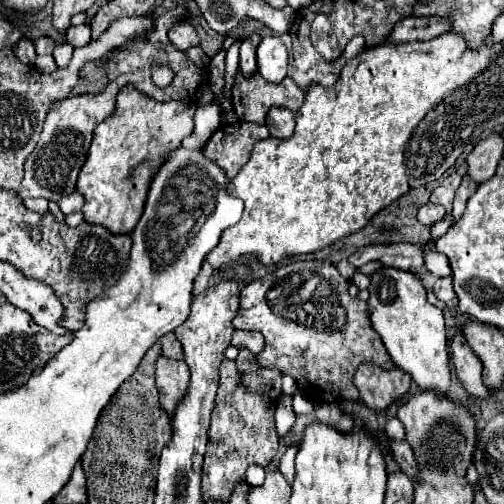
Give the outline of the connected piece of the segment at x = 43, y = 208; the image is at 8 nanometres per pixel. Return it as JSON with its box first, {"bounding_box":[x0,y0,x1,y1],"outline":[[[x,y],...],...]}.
{"bounding_box":[24,198,48,214],"outline":[[[26,198],[24,206],[32,212],[40,212],[40,214],[48,212],[48,200],[44,200],[44,198]]]}

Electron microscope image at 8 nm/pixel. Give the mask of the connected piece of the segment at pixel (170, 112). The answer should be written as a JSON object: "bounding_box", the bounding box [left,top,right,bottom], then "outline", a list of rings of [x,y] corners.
{"bounding_box":[76,86,194,234],"outline":[[[134,86],[116,96],[116,112],[94,128],[86,162],[76,180],[76,192],[84,196],[84,222],[100,224],[110,234],[130,234],[142,216],[152,174],[170,150],[194,132],[194,102],[154,102]]]}

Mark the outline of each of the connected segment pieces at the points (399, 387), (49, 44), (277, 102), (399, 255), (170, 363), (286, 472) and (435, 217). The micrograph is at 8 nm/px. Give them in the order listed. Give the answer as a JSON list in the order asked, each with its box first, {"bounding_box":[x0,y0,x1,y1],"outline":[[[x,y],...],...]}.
[{"bounding_box":[352,364,412,412],"outline":[[[360,364],[352,382],[360,392],[360,400],[368,408],[382,412],[392,402],[396,402],[398,398],[408,394],[412,378],[398,368],[384,370],[380,366]]]},{"bounding_box":[34,36,56,54],"outline":[[[40,36],[40,38],[34,40],[34,48],[36,48],[36,54],[52,54],[52,50],[56,48],[56,42]]]},{"bounding_box":[232,72,304,124],"outline":[[[256,72],[252,78],[236,76],[232,106],[240,120],[264,124],[266,114],[272,106],[284,106],[292,112],[300,110],[304,102],[304,92],[292,78],[284,78],[280,84],[264,82],[264,78]]]},{"bounding_box":[350,244,422,272],"outline":[[[388,244],[388,246],[364,246],[358,248],[350,260],[352,266],[362,266],[366,262],[382,262],[386,266],[416,272],[422,266],[422,248],[414,244]]]},{"bounding_box":[156,356,190,418],"outline":[[[160,356],[156,362],[156,388],[160,392],[160,404],[170,418],[174,418],[176,406],[186,396],[188,386],[190,386],[188,364]]]},{"bounding_box":[278,446,296,484],"outline":[[[290,446],[280,460],[280,466],[278,466],[278,470],[288,480],[288,484],[292,484],[292,480],[294,480],[294,456],[296,456],[296,448]]]},{"bounding_box":[418,204,444,224],"outline":[[[424,204],[418,208],[418,222],[420,224],[434,224],[434,222],[440,222],[444,216],[444,208],[442,206],[436,206],[436,204]]]}]

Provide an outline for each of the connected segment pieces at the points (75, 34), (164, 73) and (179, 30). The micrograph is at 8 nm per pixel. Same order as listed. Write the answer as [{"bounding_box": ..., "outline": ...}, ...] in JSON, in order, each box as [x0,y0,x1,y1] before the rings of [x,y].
[{"bounding_box":[64,24,90,48],"outline":[[[82,24],[82,26],[70,26],[66,36],[64,36],[64,42],[72,44],[74,48],[78,46],[86,46],[90,42],[90,26],[88,24]]]},{"bounding_box":[152,64,174,88],"outline":[[[154,64],[152,66],[152,82],[156,86],[160,86],[160,88],[170,86],[172,78],[174,78],[174,72],[170,66],[166,66],[166,64]]]},{"bounding_box":[168,24,200,48],"outline":[[[192,24],[174,26],[174,32],[170,32],[168,36],[170,36],[170,40],[174,42],[176,48],[192,48],[192,46],[198,46],[200,44],[198,34],[196,34],[196,28]]]}]

